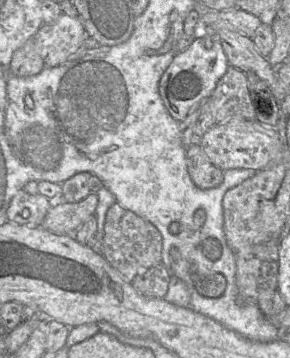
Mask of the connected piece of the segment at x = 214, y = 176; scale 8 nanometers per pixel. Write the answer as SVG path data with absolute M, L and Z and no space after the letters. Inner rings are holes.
M197 140L186 148L186 164L193 183L200 189L215 188L223 181L224 171L210 162Z

